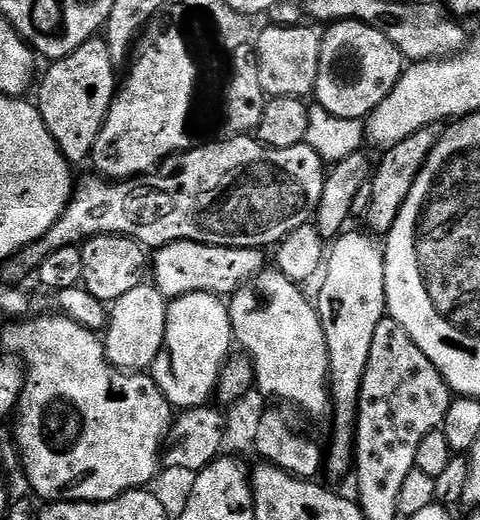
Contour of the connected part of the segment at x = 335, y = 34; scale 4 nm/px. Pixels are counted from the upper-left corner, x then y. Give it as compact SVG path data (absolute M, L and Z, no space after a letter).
M332 22L320 37L314 101L325 112L333 112L333 116L366 119L393 92L404 69L403 54L377 28L360 22Z

